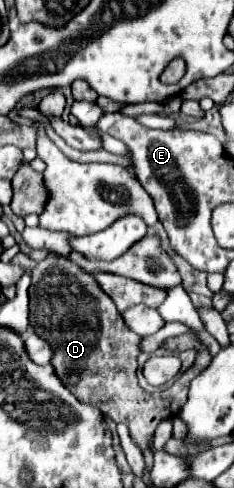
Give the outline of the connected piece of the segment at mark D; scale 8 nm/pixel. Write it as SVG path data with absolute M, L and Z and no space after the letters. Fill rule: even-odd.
M53 252L31 270L31 278L29 322L35 332L53 346L55 356L51 364L55 366L55 374L79 402L99 406L113 422L127 424L133 442L143 452L145 470L149 472L153 466L153 432L161 420L173 418L187 400L189 382L211 362L207 348L201 346L193 332L169 338L165 342L167 350L197 348L199 356L187 374L179 378L179 394L147 394L141 390L135 376L135 358L139 356L141 338L125 326L123 318L119 318L119 310L99 288L95 278Z

